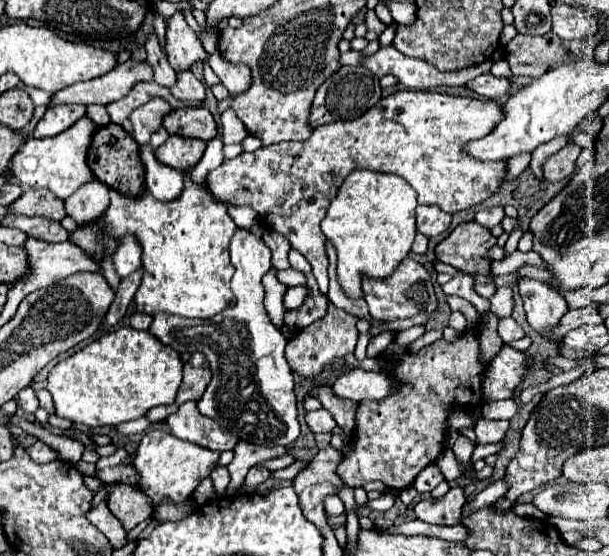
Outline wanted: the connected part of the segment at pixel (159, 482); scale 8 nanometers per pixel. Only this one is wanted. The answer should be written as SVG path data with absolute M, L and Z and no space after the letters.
M153 429L143 435L133 465L141 473L141 487L153 499L153 503L159 503L163 497L169 497L171 501L183 501L195 491L201 479L211 475L219 461L219 455L219 451L211 451L195 443L181 441L175 435L165 433L161 429Z

